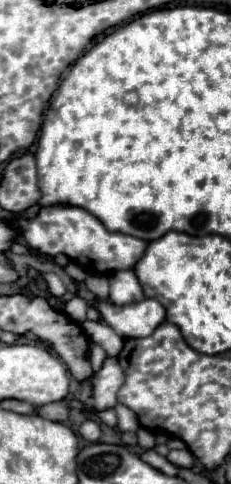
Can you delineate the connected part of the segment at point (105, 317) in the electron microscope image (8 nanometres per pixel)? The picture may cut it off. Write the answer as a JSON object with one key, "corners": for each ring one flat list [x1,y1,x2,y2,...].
{"corners":[[144,298,142,302,128,306,100,302,98,312,102,322,112,326,122,338,146,338,164,322,162,304,152,298]]}

